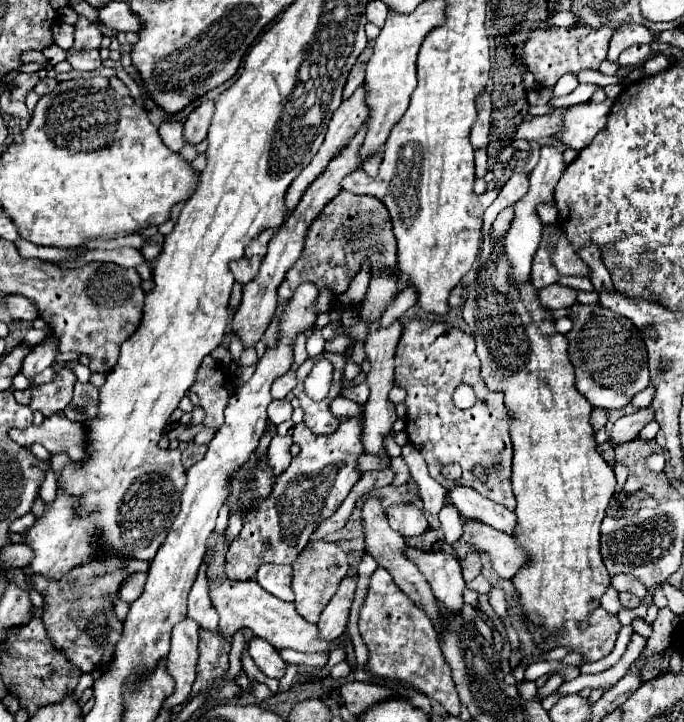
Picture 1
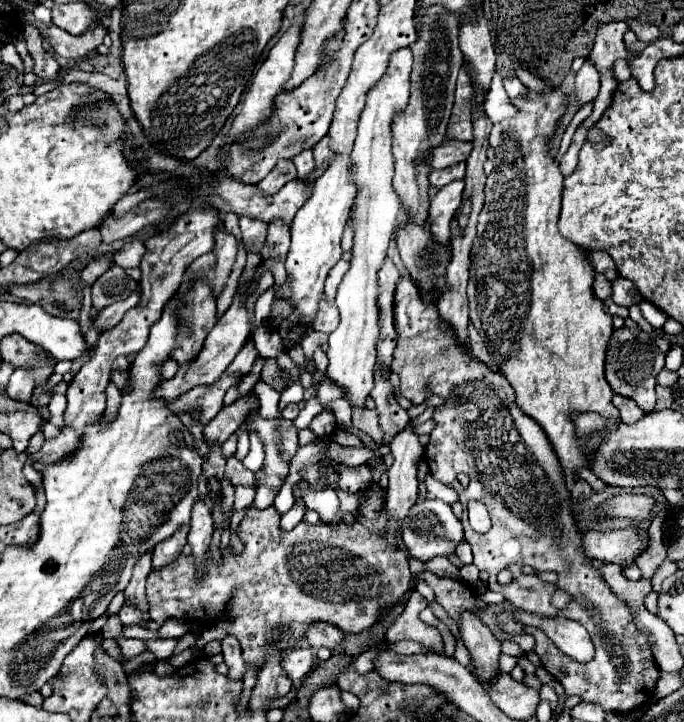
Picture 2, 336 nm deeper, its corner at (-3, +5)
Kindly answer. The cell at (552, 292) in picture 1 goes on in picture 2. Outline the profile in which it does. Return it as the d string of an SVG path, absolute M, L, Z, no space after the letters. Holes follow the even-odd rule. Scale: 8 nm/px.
M596 274L594 292L596 292L596 298L608 300L608 298L610 298L610 280L608 280L606 276L602 276L602 274Z

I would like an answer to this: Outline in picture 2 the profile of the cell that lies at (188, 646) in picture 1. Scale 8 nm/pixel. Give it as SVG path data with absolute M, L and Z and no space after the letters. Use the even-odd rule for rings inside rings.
M196 500L192 520L190 520L188 544L192 546L192 556L196 558L198 570L202 570L202 562L206 556L208 544L212 540L212 528L214 528L214 518L210 516L210 508L206 508L206 504L202 504L202 500Z

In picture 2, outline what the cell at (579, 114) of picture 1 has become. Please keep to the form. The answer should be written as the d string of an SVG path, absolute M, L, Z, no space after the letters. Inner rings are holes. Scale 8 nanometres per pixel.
M586 60L584 66L576 74L576 98L578 98L580 106L584 106L592 98L596 98L598 90L600 90L600 74L598 74L594 62Z

